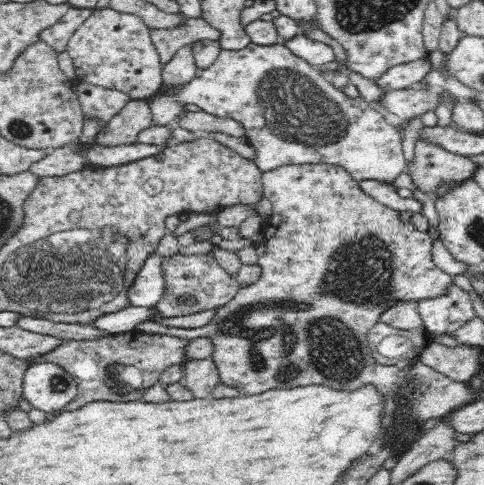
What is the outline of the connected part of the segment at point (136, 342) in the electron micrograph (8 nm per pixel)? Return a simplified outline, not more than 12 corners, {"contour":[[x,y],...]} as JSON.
{"contour":[[135,329],[62,340],[29,365],[75,379],[65,409],[141,400],[186,340]]}

